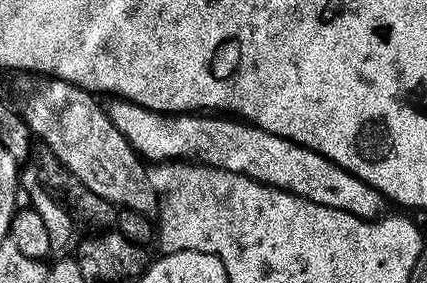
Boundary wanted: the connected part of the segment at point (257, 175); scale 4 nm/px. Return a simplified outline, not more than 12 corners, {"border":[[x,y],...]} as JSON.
{"border":[[116,101],[141,160],[244,175],[359,219],[384,196],[232,117]]}

